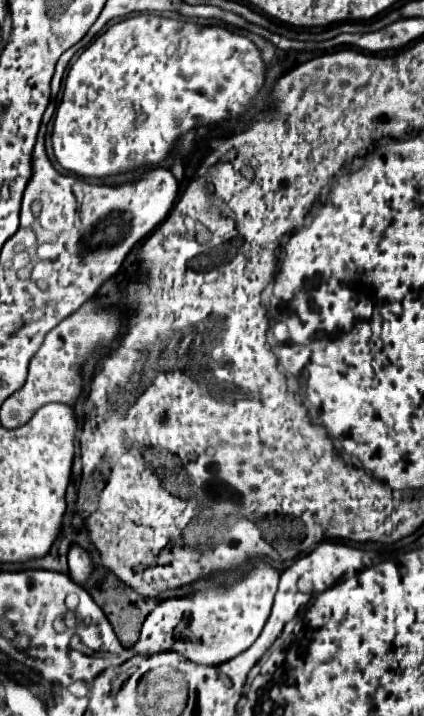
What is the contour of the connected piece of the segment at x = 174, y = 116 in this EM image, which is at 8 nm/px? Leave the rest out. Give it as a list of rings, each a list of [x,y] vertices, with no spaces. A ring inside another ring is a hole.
[[[150,13],[135,14],[130,19],[124,19],[116,25],[112,25],[106,33],[96,37],[86,47],[86,51],[76,59],[76,63],[70,67],[66,87],[64,87],[64,95],[62,95],[62,103],[56,111],[52,147],[54,147],[58,163],[64,169],[68,169],[68,171],[72,171],[80,177],[104,179],[104,177],[122,173],[122,171],[132,169],[132,167],[142,167],[142,165],[154,167],[172,151],[172,147],[180,141],[178,137],[182,137],[186,131],[190,131],[194,127],[200,127],[200,125],[220,123],[224,119],[236,119],[242,113],[246,113],[246,109],[250,107],[250,101],[256,97],[256,93],[262,85],[264,85],[264,63],[262,63],[260,51],[256,49],[256,45],[252,45],[250,39],[230,33],[226,27],[200,27],[200,25],[194,25],[193,22],[181,19],[166,18]]]

